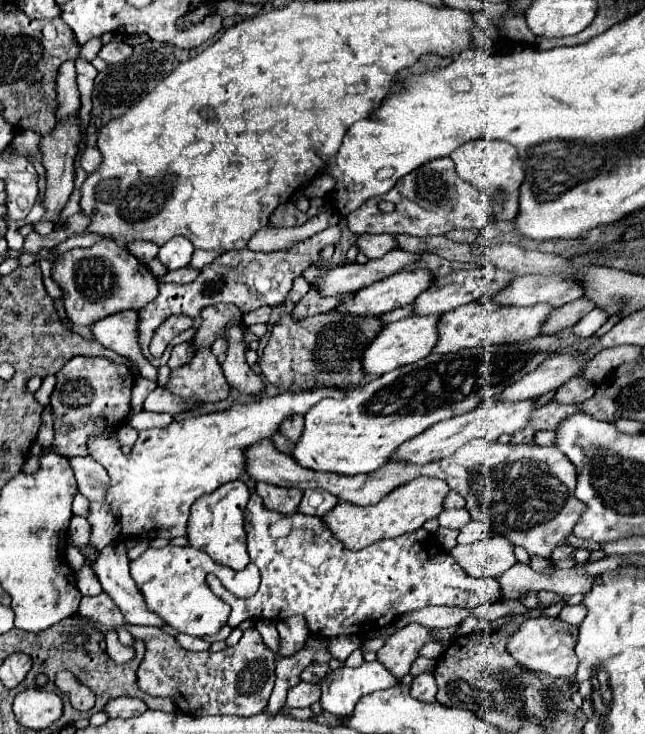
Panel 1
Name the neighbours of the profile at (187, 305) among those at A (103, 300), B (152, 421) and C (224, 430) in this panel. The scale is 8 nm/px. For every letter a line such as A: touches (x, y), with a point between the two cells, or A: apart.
A: touches (152, 299)
B: apart
C: apart

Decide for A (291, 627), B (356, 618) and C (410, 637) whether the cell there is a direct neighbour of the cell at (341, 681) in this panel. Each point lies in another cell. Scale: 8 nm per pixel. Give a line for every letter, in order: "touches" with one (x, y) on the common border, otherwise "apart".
A: apart
B: apart
C: touches (387, 669)

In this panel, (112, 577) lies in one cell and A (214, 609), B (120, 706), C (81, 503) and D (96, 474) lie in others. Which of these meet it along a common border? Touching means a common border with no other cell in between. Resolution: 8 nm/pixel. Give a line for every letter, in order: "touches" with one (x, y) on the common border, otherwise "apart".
A: touches (143, 595)
B: apart
C: apart
D: apart

